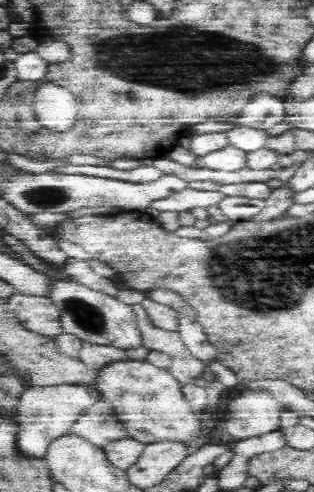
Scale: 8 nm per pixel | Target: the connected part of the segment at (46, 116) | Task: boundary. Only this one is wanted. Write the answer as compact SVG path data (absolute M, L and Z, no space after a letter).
M52 83L36 86L35 116L39 123L56 132L69 131L78 120L76 98L68 90Z

